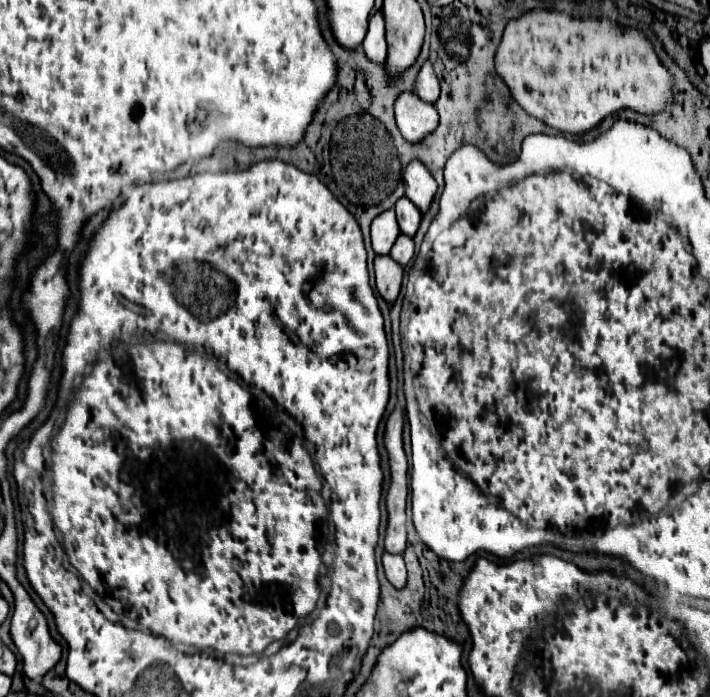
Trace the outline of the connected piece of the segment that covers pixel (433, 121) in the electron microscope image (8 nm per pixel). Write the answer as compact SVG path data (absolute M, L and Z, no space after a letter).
M404 92L396 100L396 126L410 144L422 142L438 126L434 104L422 102L414 92Z

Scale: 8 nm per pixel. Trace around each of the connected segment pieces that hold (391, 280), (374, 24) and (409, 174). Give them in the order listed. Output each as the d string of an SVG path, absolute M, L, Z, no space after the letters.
M376 256L374 260L376 270L376 288L380 296L392 306L402 288L402 268L390 256Z
M378 12L376 16L370 18L368 34L362 42L362 48L364 48L364 54L368 56L368 60L372 60L374 64L384 64L384 60L386 60L386 40L384 40L382 12Z
M412 160L404 174L404 194L408 200L412 200L412 204L422 212L426 214L432 200L434 200L434 194L436 194L436 180L432 178L432 174L428 172L428 168L420 162L420 160Z

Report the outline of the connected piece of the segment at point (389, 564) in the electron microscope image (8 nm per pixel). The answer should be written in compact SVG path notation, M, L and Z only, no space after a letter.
M384 552L382 564L384 564L384 572L386 572L388 582L390 582L394 588L398 588L398 590L404 588L404 584L406 584L406 566L404 566L404 558L402 558L402 556L392 556L392 554Z

